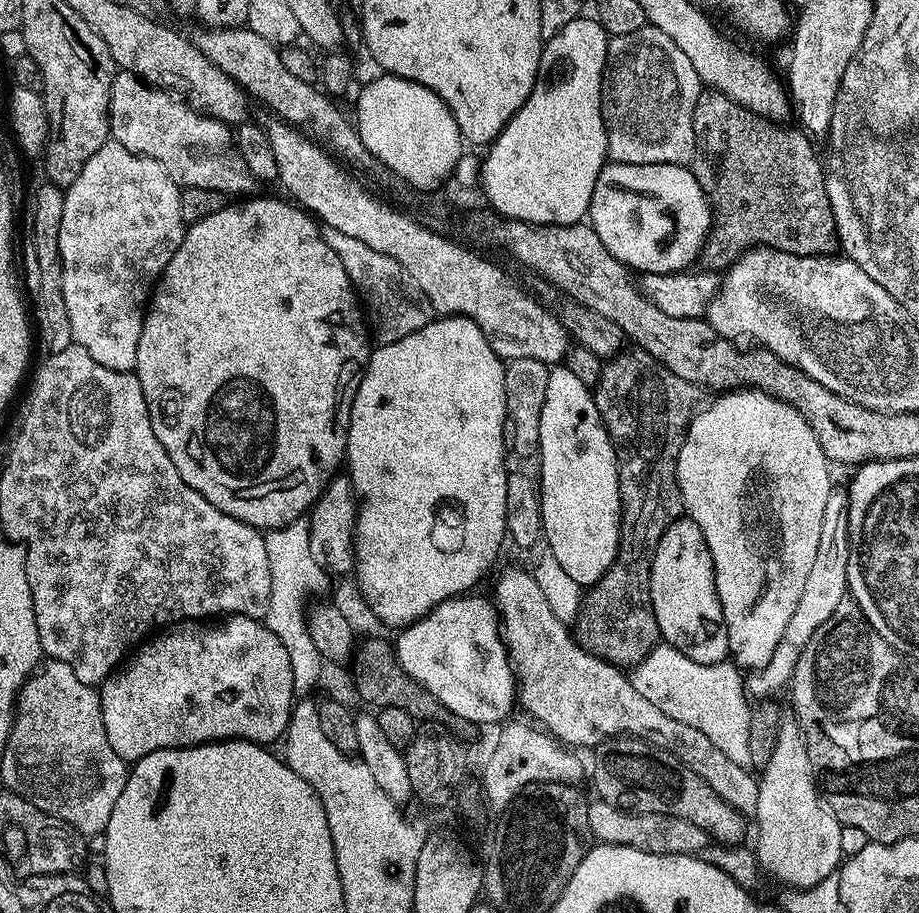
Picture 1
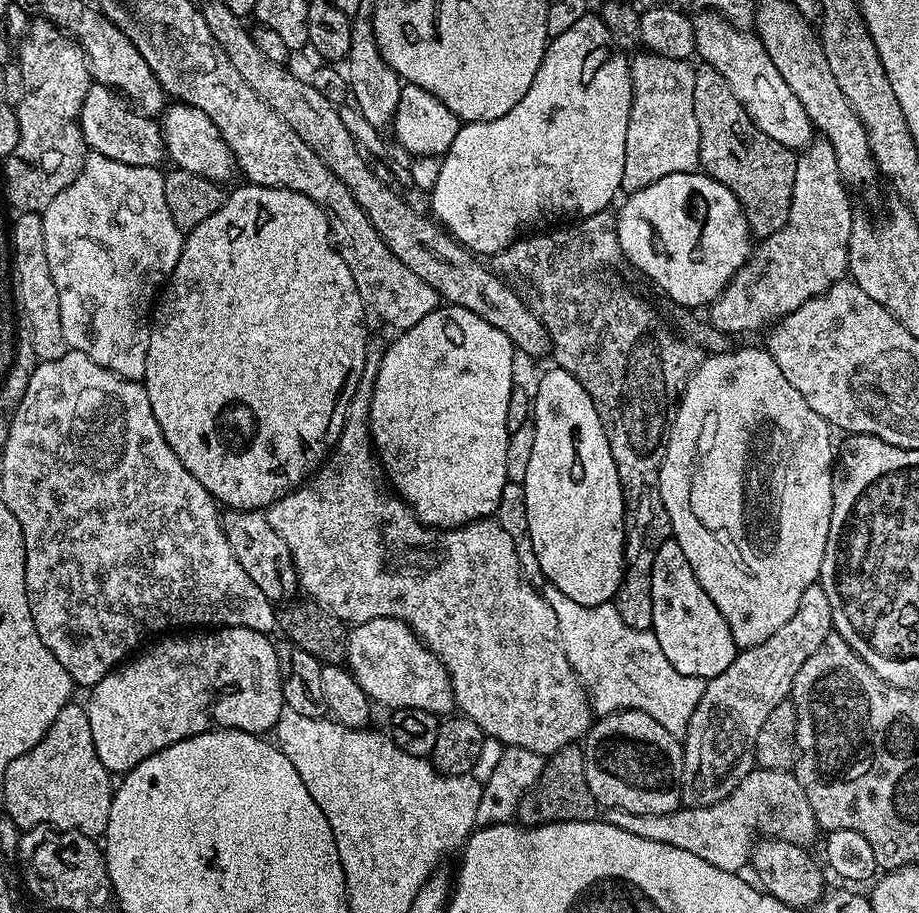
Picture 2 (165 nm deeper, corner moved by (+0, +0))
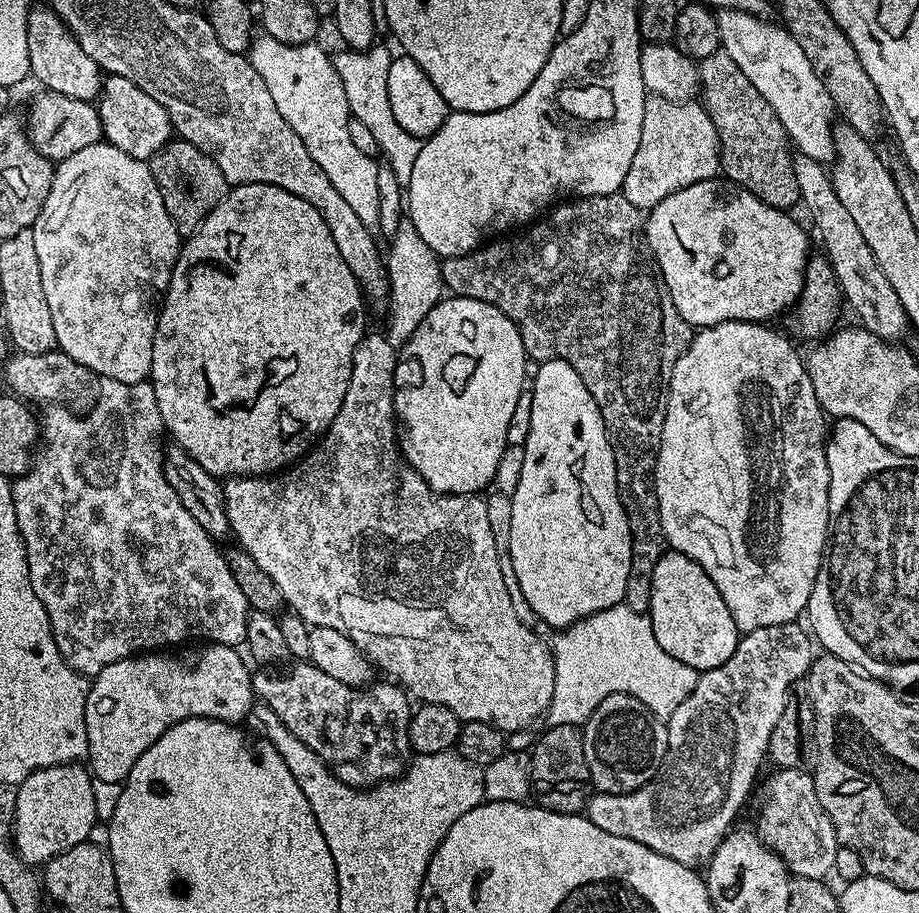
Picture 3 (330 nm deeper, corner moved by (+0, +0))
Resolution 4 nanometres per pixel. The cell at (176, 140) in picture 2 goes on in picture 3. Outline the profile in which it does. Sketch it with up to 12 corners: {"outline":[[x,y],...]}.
{"outline":[[109,75],[98,107],[104,140],[151,161],[173,139],[166,110]]}

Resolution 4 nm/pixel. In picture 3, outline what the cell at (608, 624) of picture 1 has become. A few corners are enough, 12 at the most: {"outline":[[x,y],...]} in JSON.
{"outline":[[620,192],[557,203],[441,263],[602,414],[632,535],[666,551],[654,477],[660,269]]}

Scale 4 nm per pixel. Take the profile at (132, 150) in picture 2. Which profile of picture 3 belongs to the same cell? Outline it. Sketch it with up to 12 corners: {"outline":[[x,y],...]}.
{"outline":[[47,90],[30,142],[59,162],[104,140],[95,103]]}

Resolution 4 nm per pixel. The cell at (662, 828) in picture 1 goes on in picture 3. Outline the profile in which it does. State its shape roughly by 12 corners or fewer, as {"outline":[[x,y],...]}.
{"outline":[[773,773],[754,831],[793,877],[824,880],[838,841],[813,773]]}

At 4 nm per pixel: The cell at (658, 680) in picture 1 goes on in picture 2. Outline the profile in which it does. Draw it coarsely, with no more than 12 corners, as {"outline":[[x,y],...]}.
{"outline":[[545,583],[593,713],[633,708],[683,737],[705,681],[678,674],[615,603]]}

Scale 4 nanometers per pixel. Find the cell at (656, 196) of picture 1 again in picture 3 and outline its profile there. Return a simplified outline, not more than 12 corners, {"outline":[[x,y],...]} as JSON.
{"outline":[[724,178],[662,198],[646,247],[696,330],[800,298],[808,236]]}

